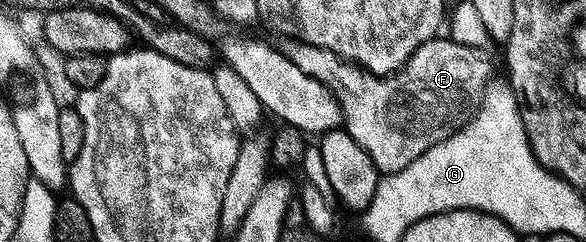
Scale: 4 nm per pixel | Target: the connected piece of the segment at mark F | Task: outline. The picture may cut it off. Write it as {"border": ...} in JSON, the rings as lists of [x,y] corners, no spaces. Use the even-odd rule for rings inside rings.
{"border":[[[296,38],[286,39],[283,51],[288,60],[295,62],[295,66],[303,70],[303,74],[315,78],[323,86],[329,88],[333,97],[341,103],[344,130],[349,132],[351,138],[370,155],[379,173],[388,174],[411,166],[411,162],[415,162],[415,158],[431,150],[431,146],[451,138],[460,128],[464,128],[466,122],[481,107],[485,88],[491,83],[494,73],[492,74],[493,64],[489,61],[488,51],[460,44],[452,38],[441,39],[434,38],[423,42],[423,46],[419,46],[411,54],[408,62],[390,76],[374,76],[373,73],[358,68],[356,64],[342,60],[339,54],[331,50],[302,44]]]}

